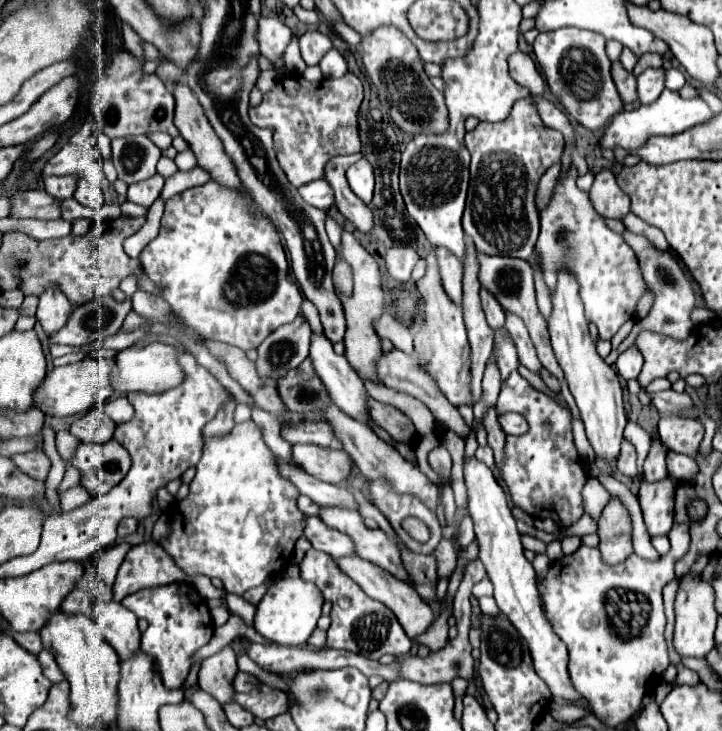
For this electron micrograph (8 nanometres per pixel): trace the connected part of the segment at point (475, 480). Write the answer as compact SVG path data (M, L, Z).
M472 457L464 463L464 479L466 479L466 489L468 489L470 515L474 521L474 533L476 533L476 541L480 545L480 561L484 563L488 577L494 585L494 599L498 603L498 609L504 615L508 615L508 619L514 623L518 633L526 639L532 659L534 659L534 669L548 683L552 695L572 699L572 701L586 705L586 701L576 693L576 689L572 687L570 677L568 677L568 669L566 669L568 649L558 639L558 635L552 631L552 625L548 623L548 619L544 615L544 609L540 603L540 593L538 593L538 583L536 583L536 571L534 571L532 563L524 557L520 533L516 529L514 515L508 507L504 489L496 481L492 469L488 469L476 457Z

